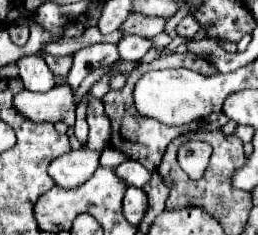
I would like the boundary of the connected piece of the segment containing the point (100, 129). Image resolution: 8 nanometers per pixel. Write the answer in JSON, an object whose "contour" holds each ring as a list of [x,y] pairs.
{"contour":[[[87,91],[83,97],[87,99],[87,123],[89,123],[87,147],[103,151],[103,147],[109,143],[111,137],[111,123],[103,111],[103,103],[95,99],[91,91]]]}

